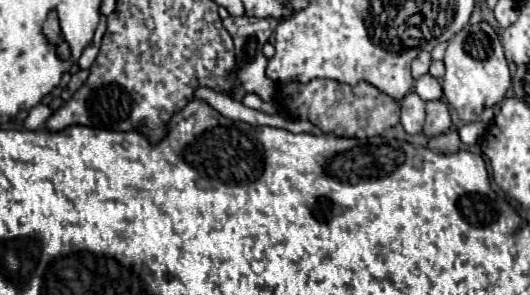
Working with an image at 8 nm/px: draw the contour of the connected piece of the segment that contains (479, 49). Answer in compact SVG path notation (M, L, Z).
M485 21L475 27L467 25L465 29L461 29L449 41L443 63L445 63L445 77L441 85L443 85L445 101L459 113L459 117L465 123L477 121L485 107L497 105L505 97L511 85L511 71L509 71L499 35Z

